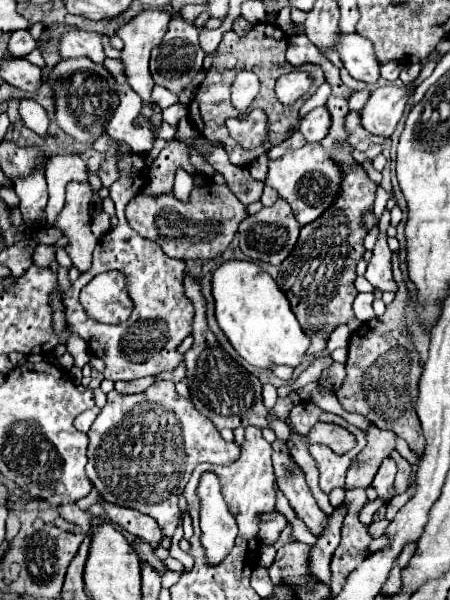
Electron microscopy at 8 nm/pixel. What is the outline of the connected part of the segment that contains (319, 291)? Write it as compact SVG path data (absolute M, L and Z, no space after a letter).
M318 58L316 64L322 66L326 80L332 84L332 94L326 102L332 116L332 126L320 144L330 154L330 158L334 158L336 164L342 168L344 178L332 206L320 218L302 226L296 246L292 248L292 254L280 264L280 272L276 278L276 284L290 300L292 312L296 314L304 334L312 340L306 352L310 356L322 352L326 348L332 330L336 330L340 324L346 324L354 316L352 302L358 296L358 290L354 288L356 264L364 254L364 236L366 236L366 226L362 218L374 206L378 190L378 184L368 178L364 166L358 164L350 154L352 146L348 144L348 132L344 120L350 112L348 100L352 96L352 90L346 84L342 84L338 68L328 58Z

